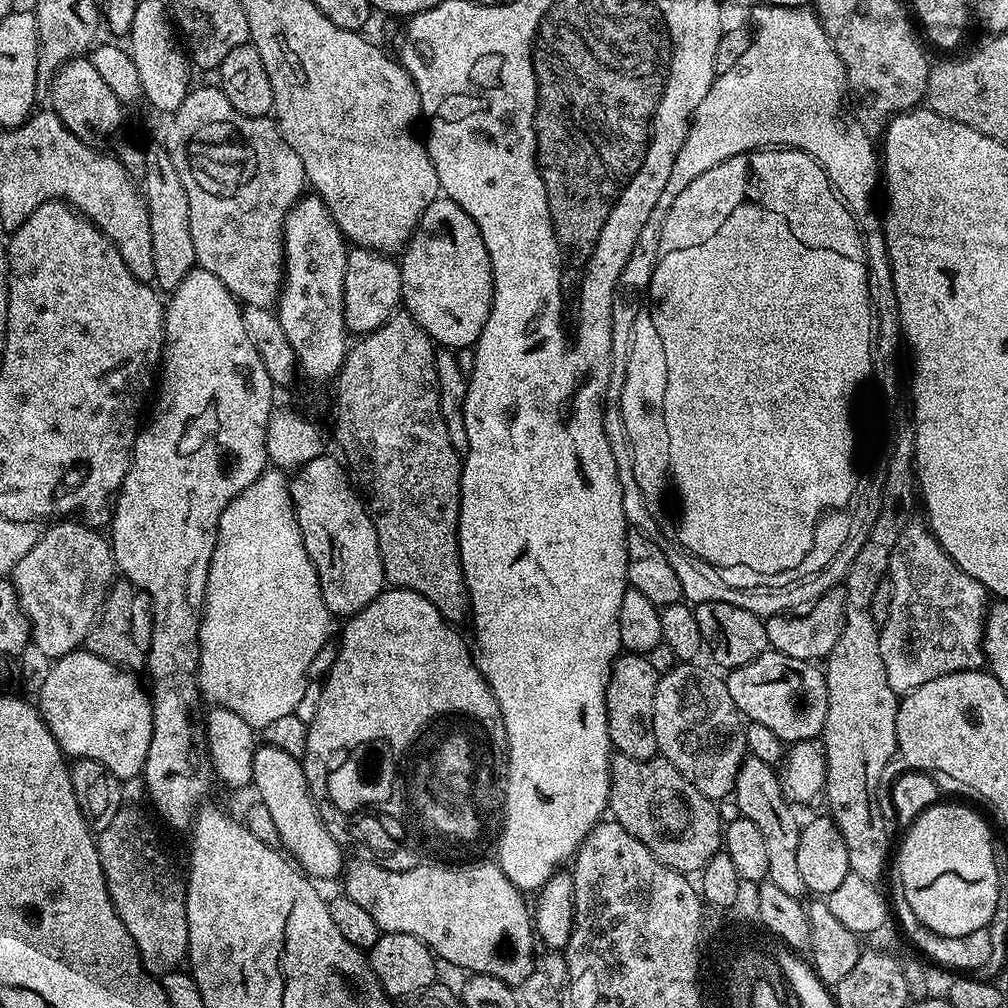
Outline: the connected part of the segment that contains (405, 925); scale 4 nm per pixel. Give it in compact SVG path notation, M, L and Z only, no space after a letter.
M353 861L342 873L343 895L363 906L378 922L381 933L414 934L443 963L445 960L456 968L469 968L469 973L493 976L513 986L526 982L534 971L534 916L524 901L527 899L506 878L499 863L449 866L420 862L415 868L392 872L374 866L374 862Z

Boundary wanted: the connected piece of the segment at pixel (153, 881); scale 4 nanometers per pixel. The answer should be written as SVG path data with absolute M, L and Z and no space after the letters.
M121 806L118 814L114 814L110 826L106 826L106 830L98 833L96 849L102 862L102 870L106 874L106 886L114 902L114 910L118 918L122 918L122 926L126 926L130 938L134 938L144 969L159 978L166 972L177 971L178 966L185 963L188 954L188 923L184 901L186 884L181 873L180 876L176 873L176 868L172 865L172 860L168 857L155 826L152 825L153 817L151 815L148 817L140 808L128 807Z

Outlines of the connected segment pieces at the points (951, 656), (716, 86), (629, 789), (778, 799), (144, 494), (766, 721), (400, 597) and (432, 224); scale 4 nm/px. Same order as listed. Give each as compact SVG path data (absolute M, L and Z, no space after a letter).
M919 522L917 526L906 530L900 535L898 542L894 542L894 550L890 550L890 566L886 579L892 583L892 597L890 598L890 614L886 618L886 622L880 625L880 649L882 650L882 662L886 665L886 682L890 682L890 690L894 690L897 697L907 696L909 692L918 690L918 686L926 686L926 682L930 682L934 678L942 678L942 674L974 672L985 667L984 617L990 607L990 593L982 586L982 582L970 578L970 574L966 574L966 570L959 568L948 557L946 550L942 550L940 543L934 539L923 523Z
M768 2L768 4L761 3L759 6L752 8L750 12L750 20L754 25L754 31L751 33L752 41L750 42L749 49L746 50L746 54L739 58L738 62L735 62L734 66L731 66L726 73L721 76L717 76L712 81L710 90L706 94L706 98L702 102L698 102L698 110L692 116L692 123L688 126L688 133L686 138L682 142L682 150L678 150L676 155L676 161L674 162L674 170L670 170L670 182L666 182L666 186L662 189L661 196L658 197L657 205L654 206L654 210L650 210L650 218L646 218L646 226L642 226L642 234L638 234L638 242L634 242L634 250L630 250L630 258L626 262L626 266L622 270L620 275L620 283L616 285L616 295L612 298L612 351L615 359L620 362L624 362L628 358L629 343L633 337L633 328L635 326L635 319L638 318L638 314L641 310L642 297L647 293L649 286L652 285L652 275L654 274L656 260L658 256L658 242L659 234L662 233L662 224L666 220L666 214L674 205L676 198L679 197L682 190L686 190L690 187L695 179L706 174L706 170L716 168L722 162L726 162L730 158L734 158L738 154L743 152L754 152L761 148L770 148L773 146L783 146L786 148L795 148L798 152L804 152L807 156L811 156L813 160L819 164L820 169L828 175L828 181L832 183L832 187L836 189L837 193L842 197L847 208L852 211L852 216L856 220L856 227L859 235L864 237L864 252L872 248L872 261L868 264L876 264L876 272L891 272L892 268L888 264L888 243L884 241L884 230L882 227L881 217L878 215L878 208L872 205L872 199L878 196L878 185L881 183L882 176L878 171L878 152L872 149L874 144L873 137L868 135L866 130L862 130L862 126L856 117L851 115L849 109L846 107L846 81L844 79L844 63L842 58L838 58L838 54L834 50L832 40L826 38L826 30L822 30L820 25L820 19L816 16L815 11L811 7L805 6L802 8L791 8L790 6L778 6L774 2Z
M613 755L612 785L608 795L608 806L611 819L621 824L627 832L634 834L642 846L646 846L668 868L685 874L699 874L703 872L710 858L722 848L722 819L717 801L706 798L678 770L669 760L653 758L650 760L635 760L629 756Z
M753 756L745 757L740 764L732 798L733 801L736 800L739 815L754 822L762 832L762 838L766 843L766 855L769 857L767 867L769 883L781 887L790 897L801 899L807 893L798 867L798 838L802 826L792 812L794 810L791 803L784 795L781 777L775 767Z
M199 266L194 267L190 270L190 274L186 274L186 278L182 278L182 282L177 288L170 293L166 300L166 307L164 309L164 355L162 357L162 367L158 372L159 379L162 381L164 379L164 385L159 388L154 396L154 404L156 400L156 409L152 412L152 421L145 423L143 427L137 431L136 441L132 447L132 465L128 467L128 473L126 478L120 484L120 490L118 495L114 500L114 507L110 512L110 529L112 528L112 536L110 532L110 543L112 546L112 556L116 559L116 566L119 575L123 579L128 580L132 584L137 584L141 590L150 597L152 600L152 637L150 638L150 650L148 651L148 663L146 665L146 673L152 679L152 688L150 684L150 699L152 701L152 737L150 738L150 750L146 754L146 762L144 763L144 770L142 773L142 781L148 787L148 796L152 799L152 804L156 807L155 815L165 820L172 828L184 828L184 830L191 829L192 821L196 819L196 814L198 809L205 803L208 791L211 790L212 784L214 785L214 775L213 768L208 756L207 748L207 738L205 736L205 721L202 719L202 709L200 710L200 704L202 705L202 697L200 694L200 685L198 683L198 673L200 670L200 617L204 615L204 595L206 594L206 582L208 581L208 571L210 570L210 562L212 561L212 555L216 549L216 539L218 538L218 522L222 518L222 510L226 510L226 506L230 506L230 502L234 498L238 498L238 494L242 494L242 490L246 490L246 486L250 486L255 482L258 477L263 474L264 471L269 467L268 455L266 454L266 426L268 425L268 419L272 413L274 407L274 401L272 401L272 391L274 391L274 385L270 374L266 374L266 366L262 366L262 358L258 358L258 350L254 350L254 342L250 342L250 338L246 334L246 326L242 322L242 305L236 297L230 294L230 290L226 290L226 286L222 286L222 282L218 282L218 278L214 278L214 274L210 274L210 270L201 268Z
M769 650L741 668L731 669L726 683L741 717L774 730L780 740L815 741L823 733L828 691L824 673L815 663Z
M389 587L380 593L380 597L370 606L366 606L357 616L347 617L344 633L340 636L340 649L336 652L336 661L332 664L332 669L328 672L328 677L324 680L324 689L320 692L320 701L316 704L316 717L307 721L308 737L306 738L306 750L302 757L304 773L308 779L308 786L312 792L326 794L335 804L340 804L340 808L356 808L356 804L366 804L367 800L372 800L377 806L385 803L388 791L392 788L392 775L398 772L396 767L396 755L400 744L416 732L420 720L427 716L432 716L432 712L444 712L444 708L464 708L464 712L476 712L476 716L484 716L484 720L489 720L488 728L492 728L492 736L496 736L496 744L501 750L508 750L508 735L504 719L500 717L500 707L490 690L490 686L484 680L484 676L476 669L476 661L470 651L470 644L459 636L457 629L444 619L444 615L435 608L422 594L414 594L414 590L405 588Z
M443 194L437 196L430 206L426 206L422 218L416 223L398 263L402 278L400 299L407 315L413 316L418 326L437 345L448 350L472 348L486 326L486 318L492 313L492 263L474 218L470 218L458 202Z

